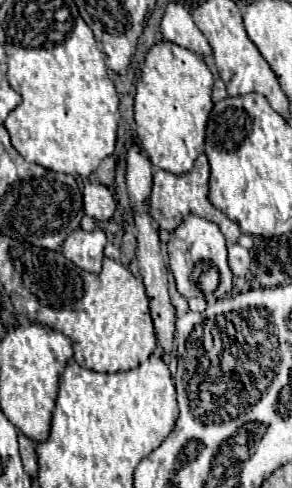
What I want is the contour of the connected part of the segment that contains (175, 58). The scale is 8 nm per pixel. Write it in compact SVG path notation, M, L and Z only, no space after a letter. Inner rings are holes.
M161 40L153 44L141 66L141 78L135 92L135 132L151 164L173 172L189 172L199 152L203 152L205 124L213 108L213 76L207 64L187 48Z

